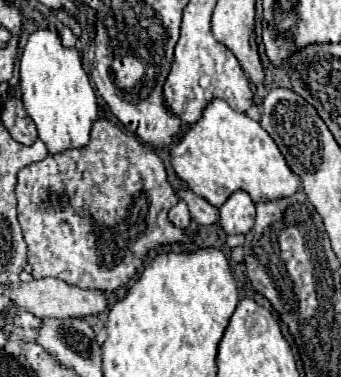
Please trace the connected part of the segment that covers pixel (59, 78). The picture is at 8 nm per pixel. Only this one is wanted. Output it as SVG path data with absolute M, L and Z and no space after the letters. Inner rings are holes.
M37 28L31 32L21 56L19 84L21 100L37 126L39 138L47 144L49 154L87 144L91 124L97 120L97 96L81 66L77 48L63 46L57 28Z

